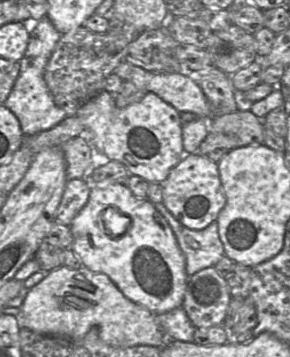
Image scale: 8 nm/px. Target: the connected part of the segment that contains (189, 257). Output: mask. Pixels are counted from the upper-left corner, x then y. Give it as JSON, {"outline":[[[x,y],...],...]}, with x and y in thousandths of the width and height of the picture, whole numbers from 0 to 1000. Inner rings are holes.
{"outline":[[[534,569],[531,580],[600,650],[614,689],[638,717],[638,754],[652,776],[693,754],[738,745],[776,714],[745,619],[703,641],[662,644],[628,630],[562,569]],[[655,669],[686,681],[679,697],[652,692]]]}

